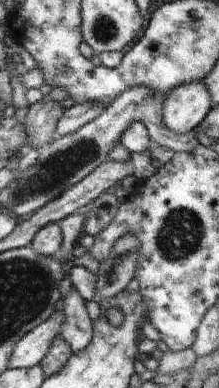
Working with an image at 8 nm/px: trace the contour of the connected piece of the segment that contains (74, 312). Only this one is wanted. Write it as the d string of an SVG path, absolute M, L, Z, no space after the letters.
M73 287L61 300L64 303L64 321L59 335L68 344L70 351L77 354L91 342L92 321L87 316L83 299Z

